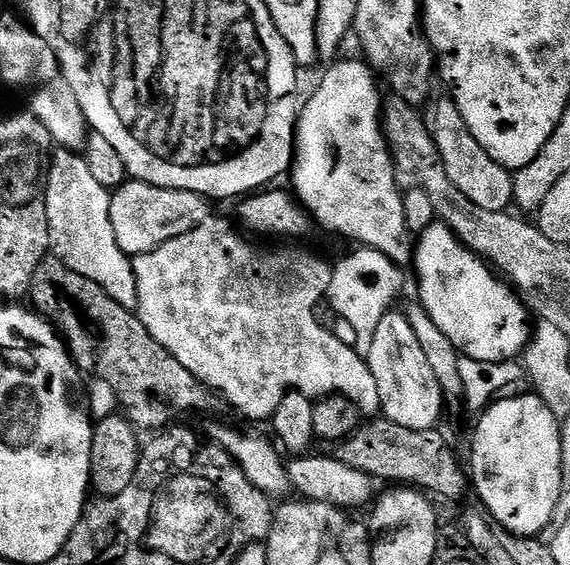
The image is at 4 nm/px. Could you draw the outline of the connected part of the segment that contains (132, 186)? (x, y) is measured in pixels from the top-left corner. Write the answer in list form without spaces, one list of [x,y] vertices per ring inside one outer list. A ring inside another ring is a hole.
[[[128,180],[111,194],[109,216],[113,220],[113,236],[117,236],[121,252],[134,256],[148,254],[177,236],[185,236],[185,232],[212,217],[211,206],[212,203],[202,194]]]

